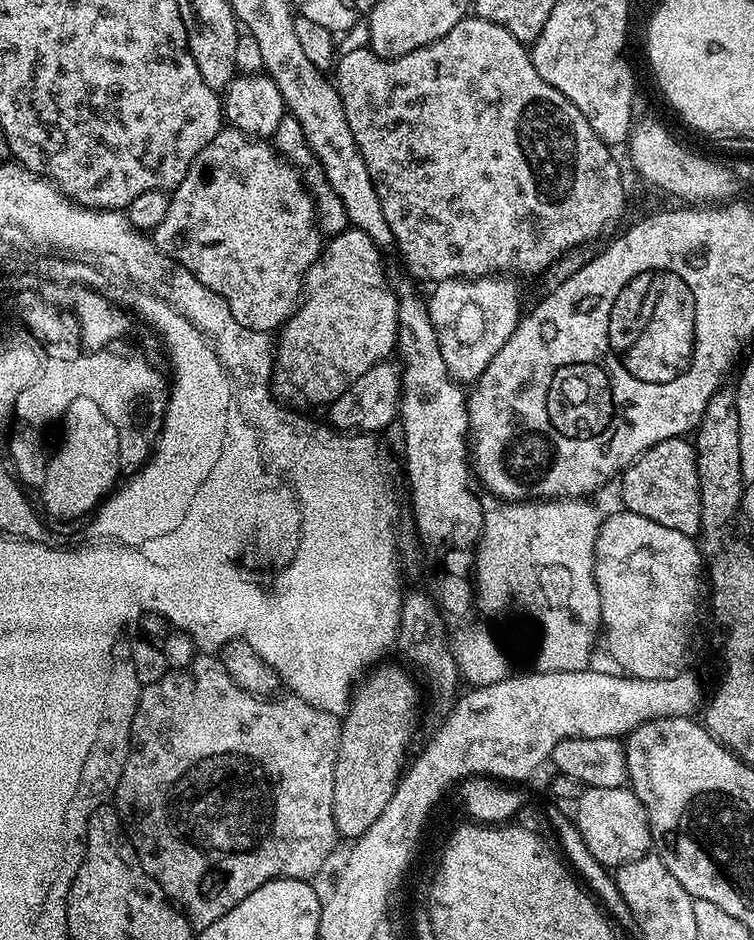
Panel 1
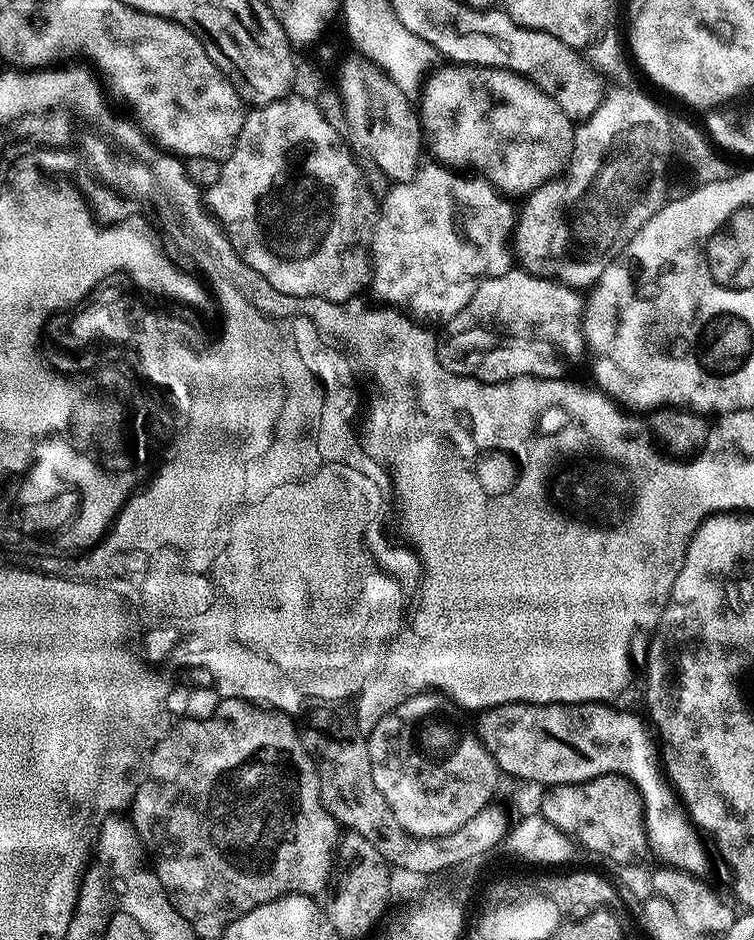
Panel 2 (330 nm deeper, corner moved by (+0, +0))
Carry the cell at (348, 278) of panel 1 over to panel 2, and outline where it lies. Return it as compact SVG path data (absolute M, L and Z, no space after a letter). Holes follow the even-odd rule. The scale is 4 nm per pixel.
M425 163L411 180L393 183L379 201L370 228L370 288L377 301L395 306L417 322L435 326L466 306L481 280L506 274L513 267L510 233L514 228L514 208L512 212L513 201L483 176L431 163Z

